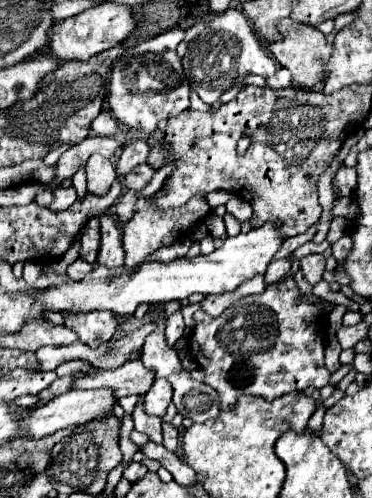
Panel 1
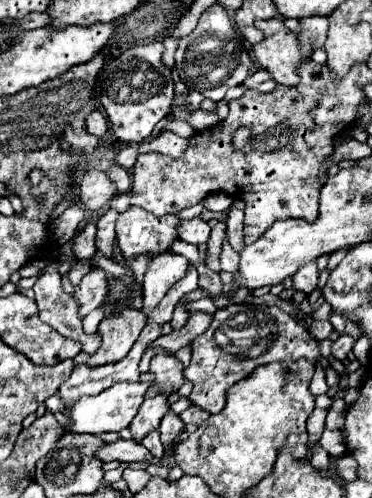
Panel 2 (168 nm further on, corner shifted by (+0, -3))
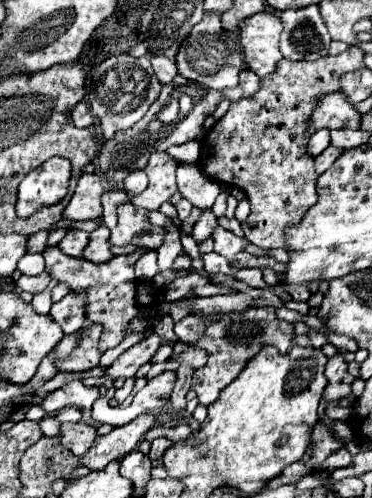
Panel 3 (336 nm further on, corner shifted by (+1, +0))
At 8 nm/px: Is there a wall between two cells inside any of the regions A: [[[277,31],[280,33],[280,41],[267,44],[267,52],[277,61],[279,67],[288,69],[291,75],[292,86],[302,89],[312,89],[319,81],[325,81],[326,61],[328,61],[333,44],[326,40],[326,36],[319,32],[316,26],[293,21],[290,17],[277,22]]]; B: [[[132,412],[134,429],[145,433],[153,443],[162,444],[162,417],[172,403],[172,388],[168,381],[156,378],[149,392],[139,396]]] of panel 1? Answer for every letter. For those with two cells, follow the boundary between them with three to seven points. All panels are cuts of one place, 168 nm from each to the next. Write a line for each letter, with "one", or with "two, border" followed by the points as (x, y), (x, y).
A: one
B: two, border (143, 396), (143, 410), (148, 415), (161, 418)

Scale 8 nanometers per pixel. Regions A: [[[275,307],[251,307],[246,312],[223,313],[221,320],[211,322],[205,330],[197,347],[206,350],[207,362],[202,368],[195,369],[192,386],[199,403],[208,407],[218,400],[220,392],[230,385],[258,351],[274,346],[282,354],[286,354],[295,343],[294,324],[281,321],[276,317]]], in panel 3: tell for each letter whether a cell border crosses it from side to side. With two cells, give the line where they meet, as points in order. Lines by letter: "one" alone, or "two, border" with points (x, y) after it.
A: one

